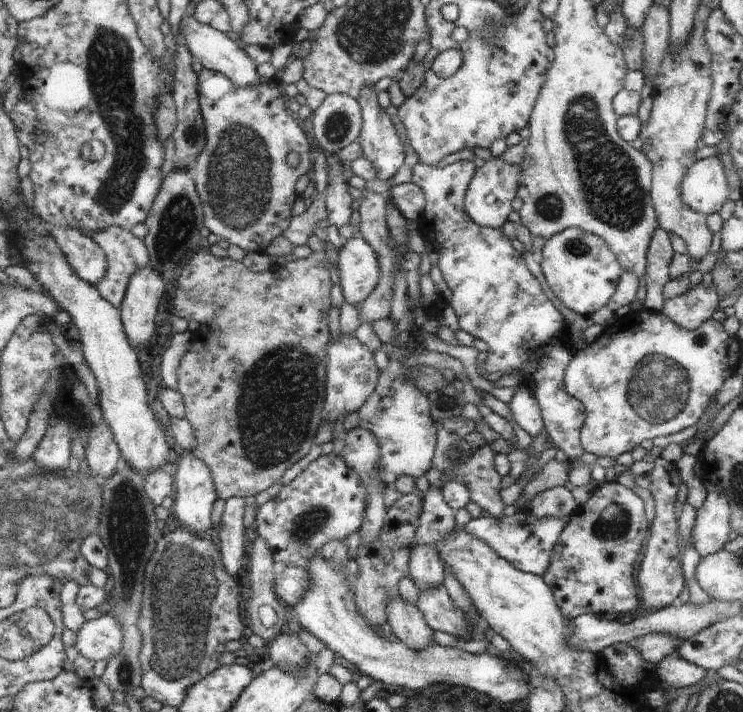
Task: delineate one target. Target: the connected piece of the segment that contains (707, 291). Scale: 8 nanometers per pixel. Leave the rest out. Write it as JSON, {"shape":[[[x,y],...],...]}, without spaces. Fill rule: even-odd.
{"shape":[[[697,284],[693,288],[687,288],[683,294],[679,296],[673,296],[671,298],[665,298],[662,300],[662,313],[675,322],[679,328],[683,330],[693,330],[697,328],[701,322],[705,322],[715,310],[718,308],[718,302],[720,298],[715,294],[715,290],[712,286],[705,288],[703,284]]]}

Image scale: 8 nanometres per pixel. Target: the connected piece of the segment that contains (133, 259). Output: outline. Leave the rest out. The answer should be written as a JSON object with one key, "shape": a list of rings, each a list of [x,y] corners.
{"shape":[[[111,226],[111,228],[101,231],[99,234],[93,233],[91,238],[101,245],[109,262],[107,276],[96,287],[113,306],[120,309],[126,296],[127,286],[131,282],[131,276],[137,274],[137,270],[150,266],[151,260],[147,245],[144,239],[140,240],[137,236],[133,236],[129,230],[120,226]]]}

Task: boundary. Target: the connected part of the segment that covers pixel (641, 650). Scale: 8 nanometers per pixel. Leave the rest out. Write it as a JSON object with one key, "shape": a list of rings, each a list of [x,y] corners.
{"shape":[[[659,632],[645,634],[637,637],[631,642],[635,652],[645,662],[657,663],[667,654],[671,654],[681,644],[679,638],[673,638],[669,634]]]}

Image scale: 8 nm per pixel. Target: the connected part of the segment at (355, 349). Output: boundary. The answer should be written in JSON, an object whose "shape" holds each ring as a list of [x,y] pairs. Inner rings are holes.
{"shape":[[[340,333],[339,336],[331,338],[330,349],[327,350],[326,376],[327,396],[324,420],[334,423],[341,416],[358,412],[366,405],[377,388],[381,374],[375,362],[375,354],[357,336]]]}

